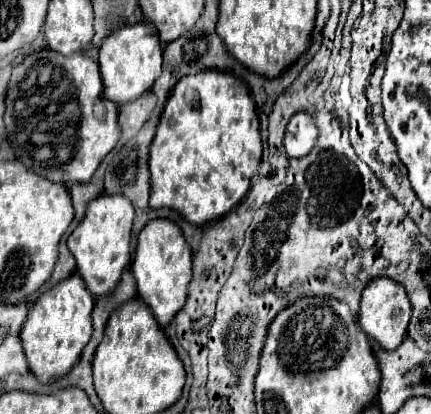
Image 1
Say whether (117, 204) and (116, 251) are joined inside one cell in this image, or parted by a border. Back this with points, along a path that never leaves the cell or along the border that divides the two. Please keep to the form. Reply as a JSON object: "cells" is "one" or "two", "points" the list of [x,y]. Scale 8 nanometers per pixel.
{"cells":"one","points":[[113,248]]}

